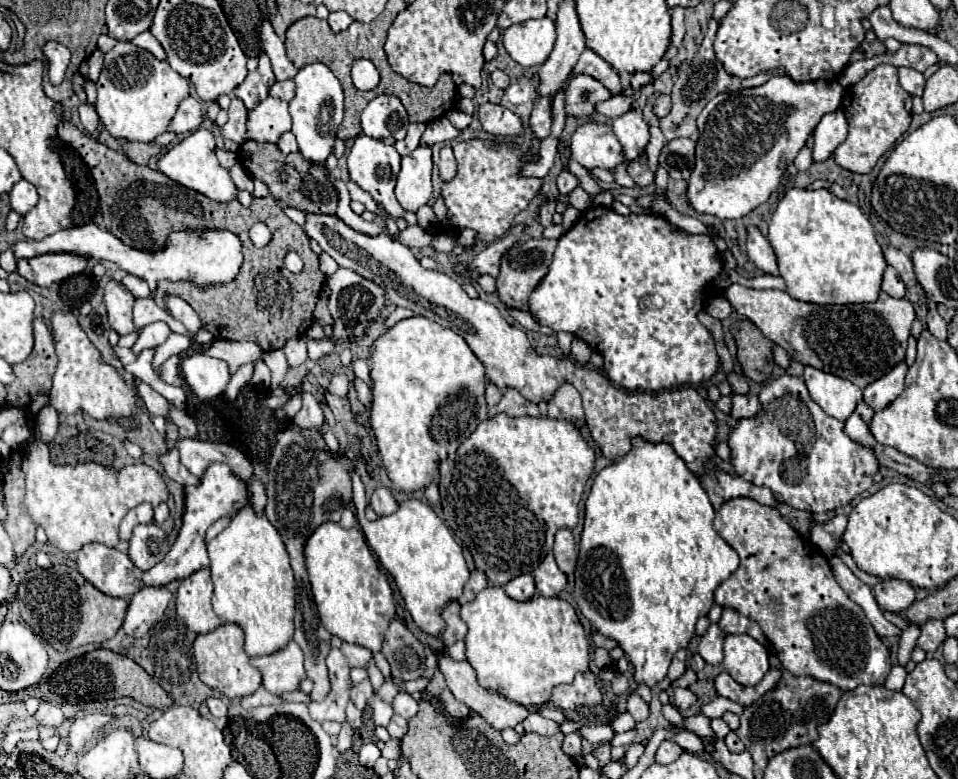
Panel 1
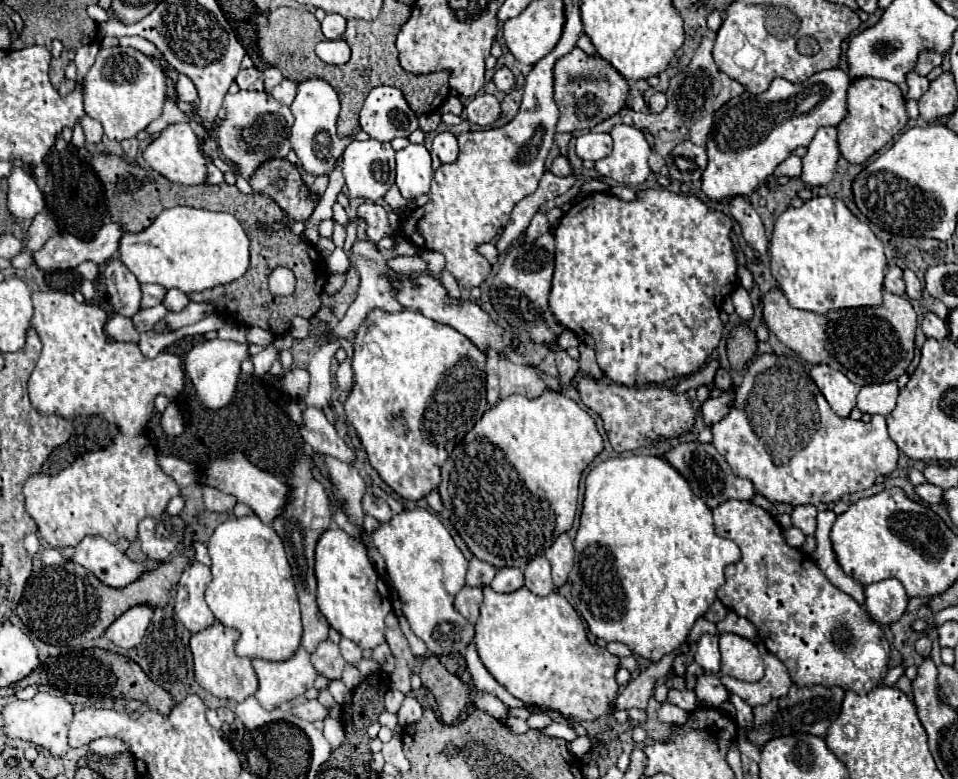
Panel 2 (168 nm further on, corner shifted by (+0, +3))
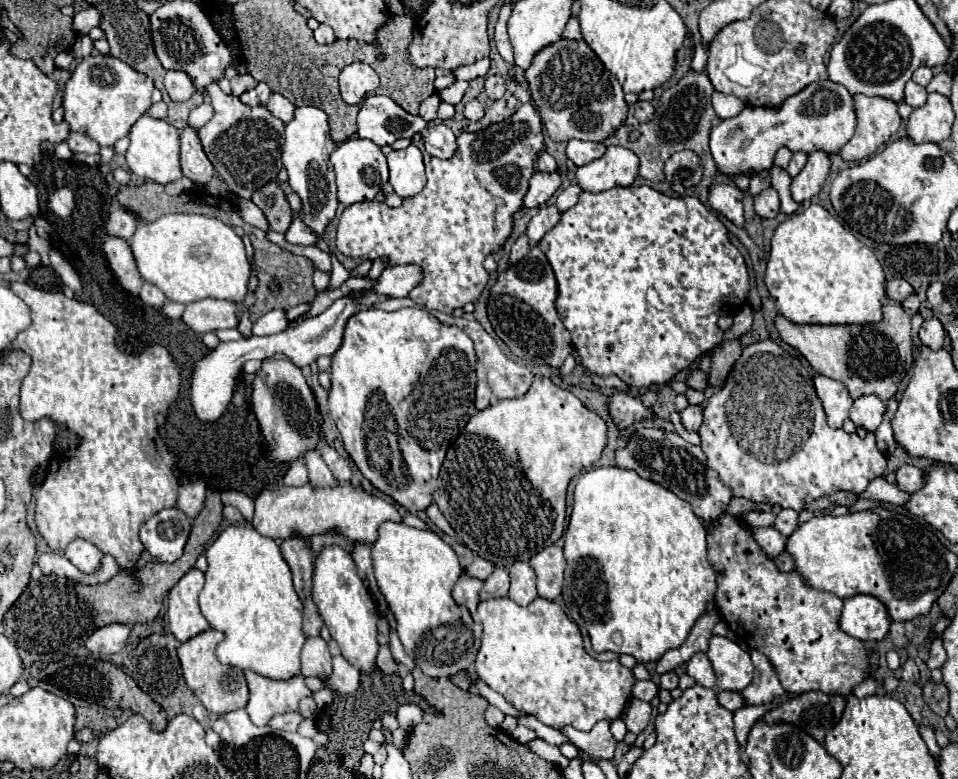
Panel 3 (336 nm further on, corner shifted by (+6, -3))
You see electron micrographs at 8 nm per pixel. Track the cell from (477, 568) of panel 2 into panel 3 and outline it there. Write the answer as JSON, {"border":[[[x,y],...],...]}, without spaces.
{"border":[[[474,555],[474,561],[472,561],[472,565],[470,565],[466,571],[468,571],[468,575],[472,575],[472,577],[484,581],[484,579],[494,571],[494,565],[492,565],[490,561],[486,561],[486,559]]]}

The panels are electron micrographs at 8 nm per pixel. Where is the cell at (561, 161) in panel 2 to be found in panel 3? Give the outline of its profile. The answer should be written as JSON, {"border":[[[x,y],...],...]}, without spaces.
{"border":[[[542,151],[542,153],[538,155],[536,165],[538,165],[538,169],[540,169],[540,171],[548,171],[548,173],[556,171],[556,161],[554,161],[554,157],[552,157],[552,155],[548,155],[546,151]]]}

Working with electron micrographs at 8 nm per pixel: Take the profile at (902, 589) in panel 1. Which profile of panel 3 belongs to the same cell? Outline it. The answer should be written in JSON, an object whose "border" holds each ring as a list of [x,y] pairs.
{"border":[[[870,595],[844,599],[840,629],[850,637],[856,637],[860,641],[880,641],[888,633],[888,627],[888,611],[878,599]]]}

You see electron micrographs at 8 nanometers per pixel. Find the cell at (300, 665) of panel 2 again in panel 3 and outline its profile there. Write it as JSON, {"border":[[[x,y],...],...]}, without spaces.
{"border":[[[244,671],[250,701],[246,705],[246,713],[250,721],[258,727],[268,725],[268,721],[278,713],[298,711],[300,699],[308,697],[312,691],[306,687],[304,677],[292,677],[288,681],[272,681],[256,675],[254,671]]]}

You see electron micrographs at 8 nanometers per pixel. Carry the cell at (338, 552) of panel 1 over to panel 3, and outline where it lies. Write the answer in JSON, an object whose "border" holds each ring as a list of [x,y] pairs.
{"border":[[[326,547],[316,557],[316,581],[312,599],[330,629],[332,639],[338,641],[342,655],[362,673],[372,673],[376,669],[376,655],[378,655],[378,641],[376,641],[376,621],[380,619],[378,609],[364,587],[362,579],[358,577],[356,563],[352,561],[350,553],[340,547]]]}

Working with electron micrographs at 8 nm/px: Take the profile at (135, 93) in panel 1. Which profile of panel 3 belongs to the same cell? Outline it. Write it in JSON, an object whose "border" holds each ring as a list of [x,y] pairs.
{"border":[[[110,55],[86,57],[78,63],[78,67],[74,69],[74,73],[64,85],[64,95],[62,95],[64,121],[70,125],[70,131],[84,133],[86,137],[94,139],[100,147],[112,147],[120,137],[126,137],[132,123],[136,123],[136,119],[148,111],[152,103],[150,99],[152,89],[154,89],[152,79],[148,79],[146,75],[140,75],[138,71],[132,71],[132,67],[128,67],[124,61],[116,57],[110,57]]]}

